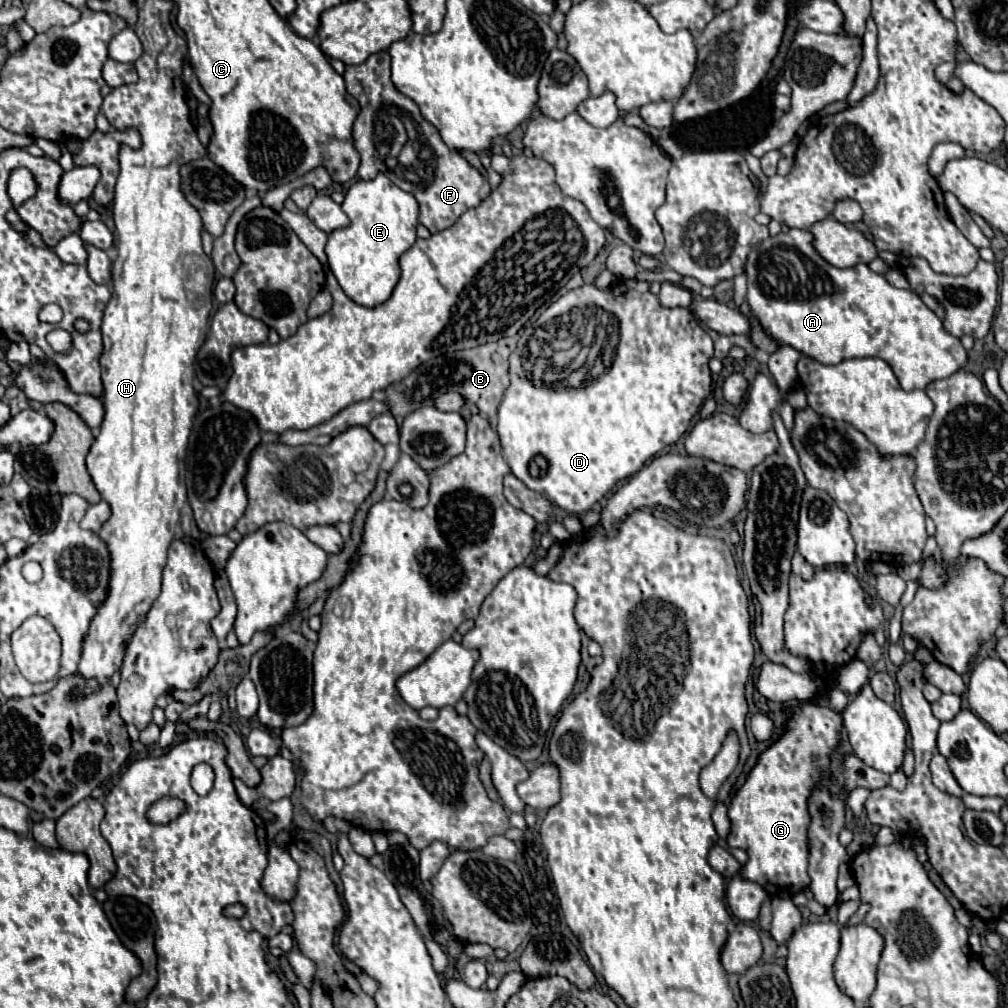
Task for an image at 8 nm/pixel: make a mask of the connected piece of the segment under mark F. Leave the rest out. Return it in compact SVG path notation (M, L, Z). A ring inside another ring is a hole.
M380 51L380 53L370 55L362 65L348 65L346 73L344 73L344 81L346 81L348 93L360 103L360 113L358 113L358 117L354 121L354 129L352 129L354 147L362 157L360 169L356 173L358 179L370 181L378 173L386 175L396 187L410 193L418 201L420 223L430 233L438 233L438 231L448 229L450 225L454 225L458 221L458 217L464 211L478 207L490 195L492 189L490 189L488 179L484 179L474 167L470 167L468 161L458 151L450 151L446 147L446 143L442 141L440 133L436 131L436 127L430 125L422 117L418 105L394 87L394 83L390 79L390 55L388 55L388 51Z

